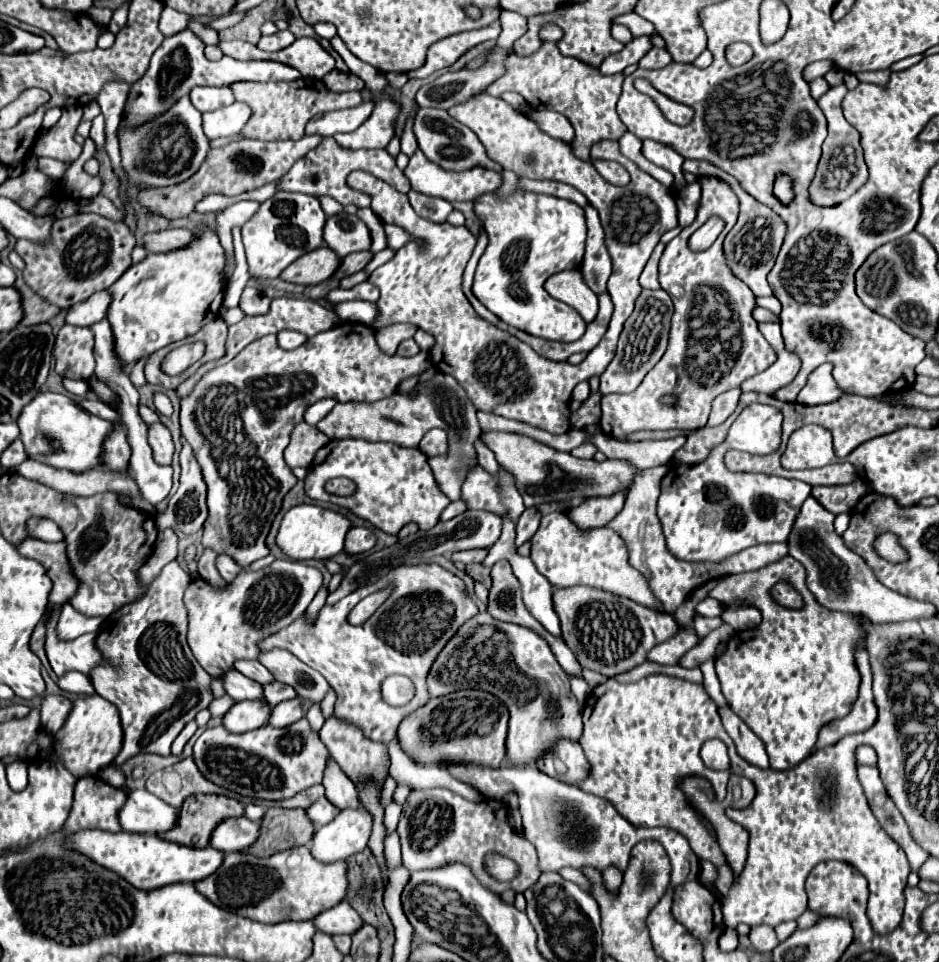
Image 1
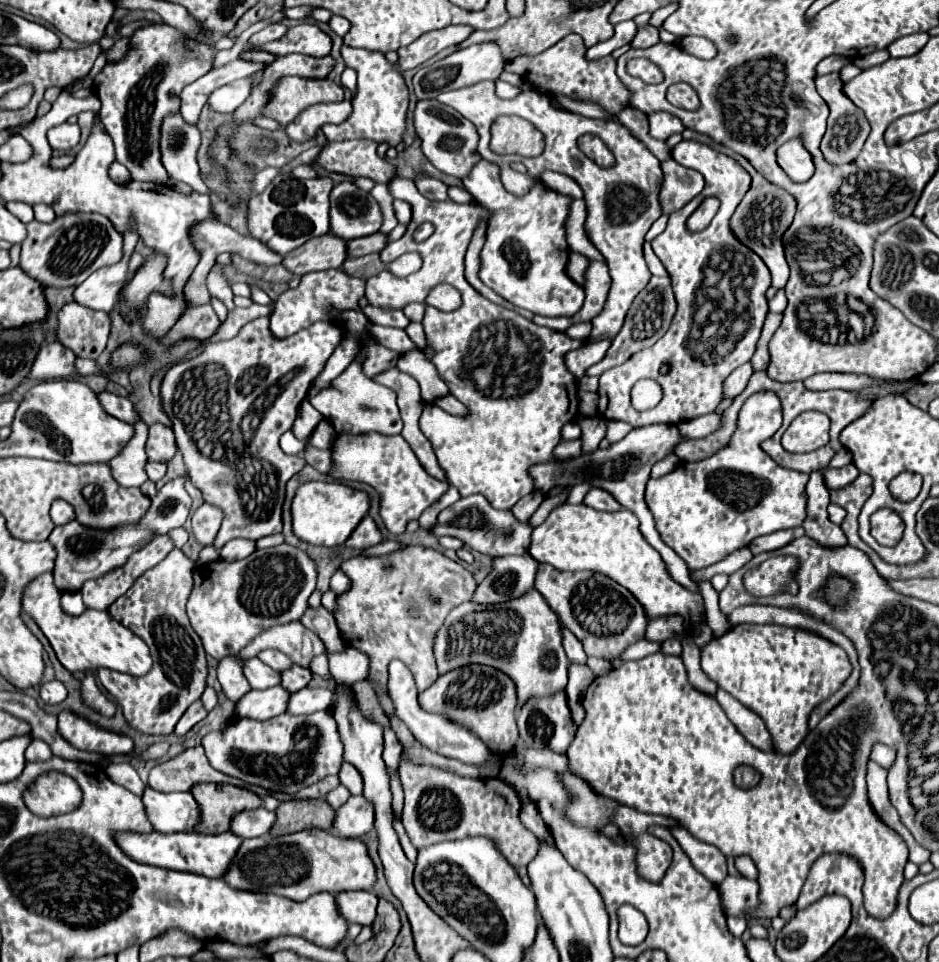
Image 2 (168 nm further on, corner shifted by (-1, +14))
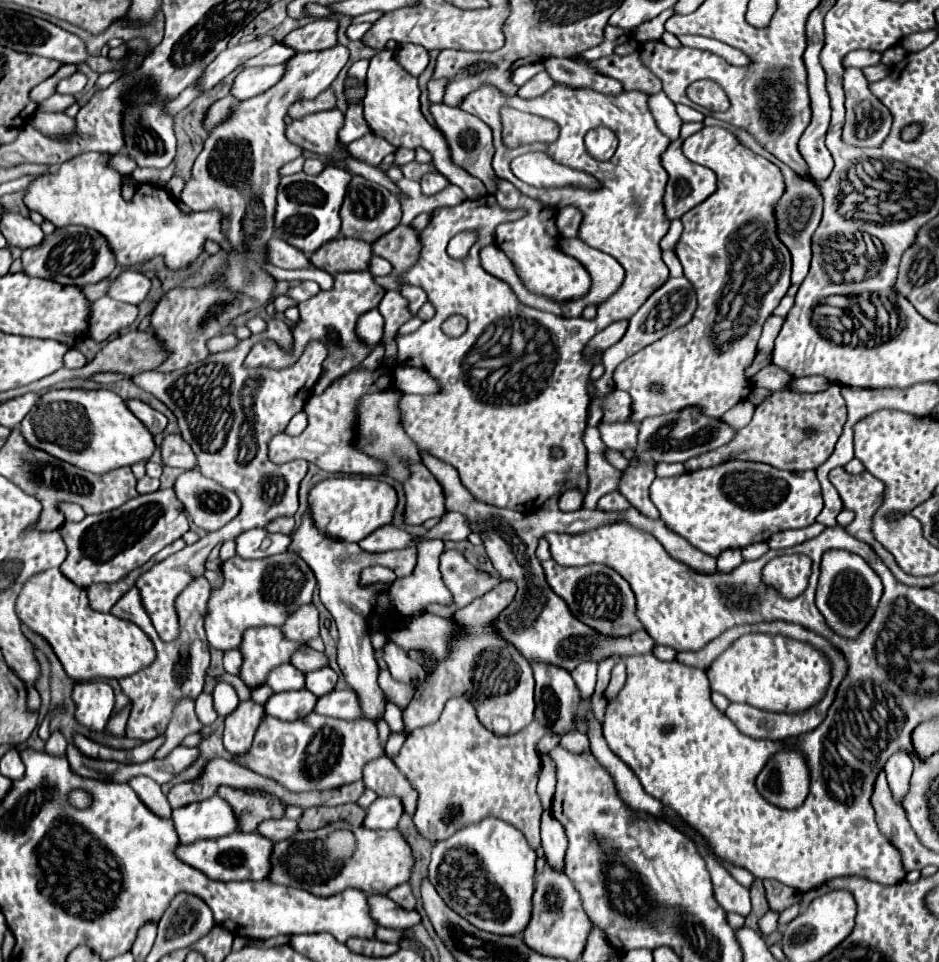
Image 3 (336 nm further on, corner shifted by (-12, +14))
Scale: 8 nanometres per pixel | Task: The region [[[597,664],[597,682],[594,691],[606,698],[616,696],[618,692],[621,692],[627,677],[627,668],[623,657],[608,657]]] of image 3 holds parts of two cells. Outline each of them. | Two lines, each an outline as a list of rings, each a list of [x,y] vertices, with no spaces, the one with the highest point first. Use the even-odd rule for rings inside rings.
[[[615,656],[615,657],[608,657],[605,660],[603,659],[603,661],[597,663],[598,664],[598,672],[596,672],[596,686],[594,687],[594,691],[596,692],[596,694],[599,694],[600,696],[604,695],[605,696],[605,691],[606,688],[608,687],[608,684],[610,683],[610,679],[611,679],[611,671],[612,671],[612,667],[614,667],[614,665],[619,662],[622,661],[623,657],[620,656]]]
[[[622,660],[617,662],[614,667],[612,667],[610,683],[605,691],[606,698],[616,696],[618,692],[621,692],[621,688],[623,688],[626,682],[626,677],[627,668],[625,661]]]

